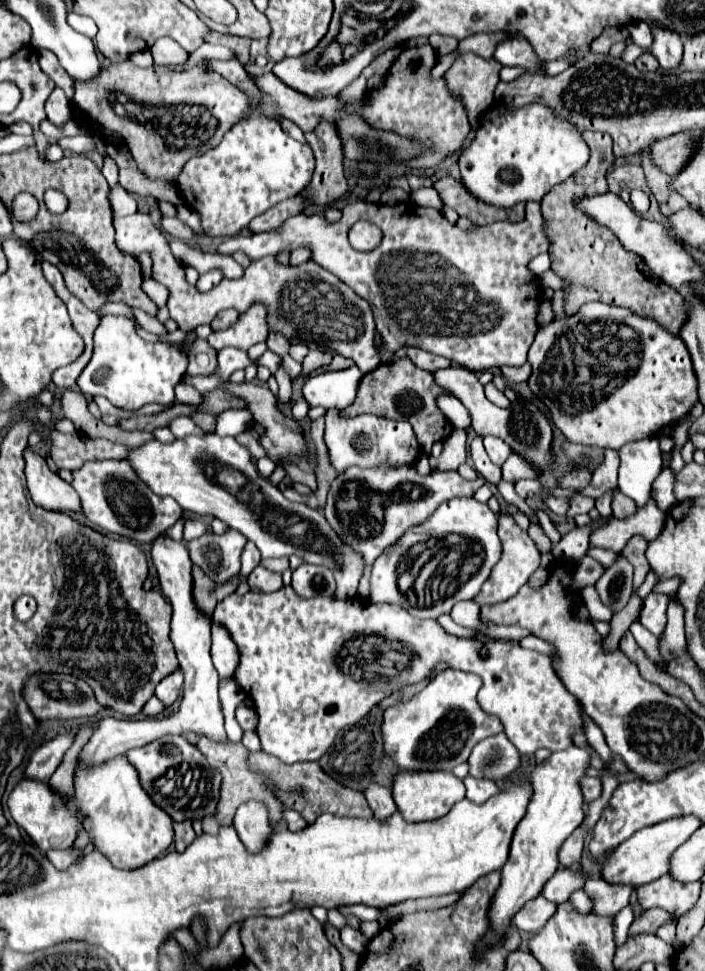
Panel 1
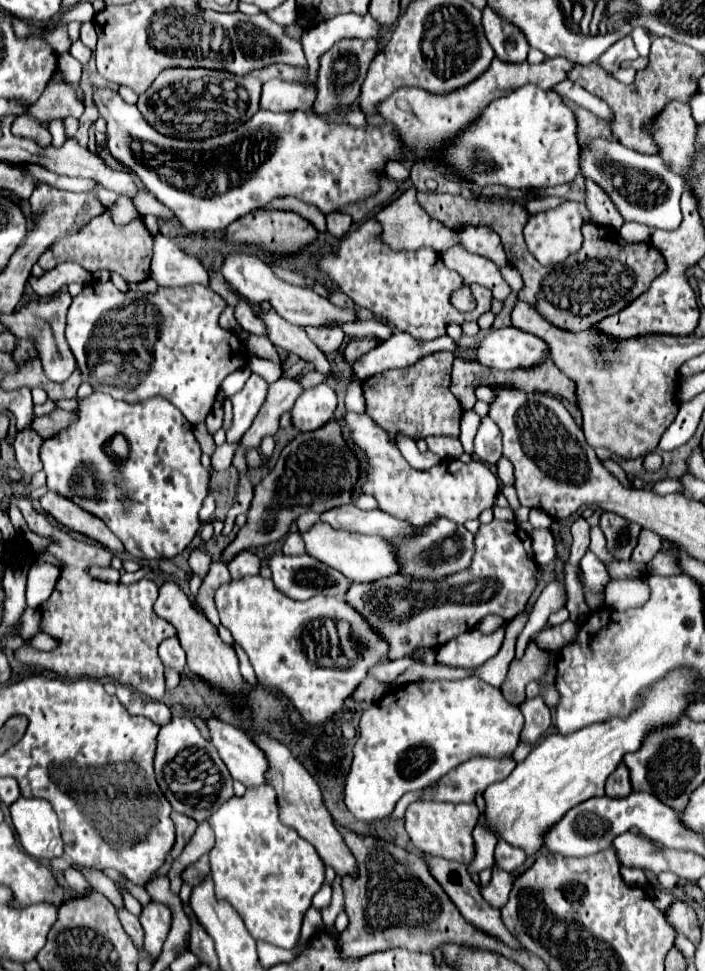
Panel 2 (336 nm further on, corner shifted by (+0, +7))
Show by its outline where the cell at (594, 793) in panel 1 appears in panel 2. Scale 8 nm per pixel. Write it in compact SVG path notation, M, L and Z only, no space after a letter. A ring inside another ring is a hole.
M620 764L612 776L608 776L606 780L606 796L610 798L624 798L632 792L632 786L630 786L630 772L624 764Z

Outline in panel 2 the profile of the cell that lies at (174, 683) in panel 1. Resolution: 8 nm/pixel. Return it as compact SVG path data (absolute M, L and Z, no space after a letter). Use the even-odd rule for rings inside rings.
M168 638L160 644L158 648L158 654L164 662L164 666L170 666L170 668L176 668L178 672L184 670L186 666L186 656L184 656L184 650L180 648L180 642L176 638Z

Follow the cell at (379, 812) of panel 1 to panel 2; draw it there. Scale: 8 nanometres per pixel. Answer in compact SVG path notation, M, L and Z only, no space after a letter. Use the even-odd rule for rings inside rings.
M424 856L424 860L426 860L426 864L428 864L432 876L440 882L440 886L444 888L444 892L450 896L450 900L456 904L456 908L460 910L460 914L462 914L470 924L474 924L476 928L484 930L486 934L496 936L498 940L502 940L502 942L508 944L510 948L522 948L520 942L504 928L504 924L502 924L502 920L500 920L500 910L498 910L498 908L490 908L490 906L484 902L484 898L480 896L480 888L478 888L478 886L474 884L474 880L468 876L464 864L452 862L452 860L444 860L444 858L436 858L436 856Z

